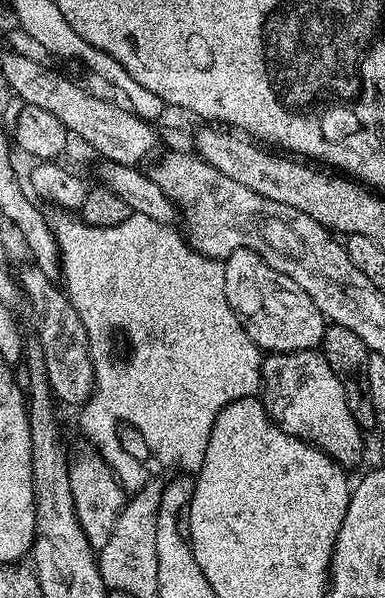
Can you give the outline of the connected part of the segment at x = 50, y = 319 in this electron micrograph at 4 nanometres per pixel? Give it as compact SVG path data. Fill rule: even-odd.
M35 264L19 267L18 283L23 295L32 301L36 314L40 317L38 337L45 349L46 372L49 384L57 403L65 402L68 406L83 407L96 385L92 353L88 347L88 333L78 316L78 312L70 304L67 293L42 268Z

